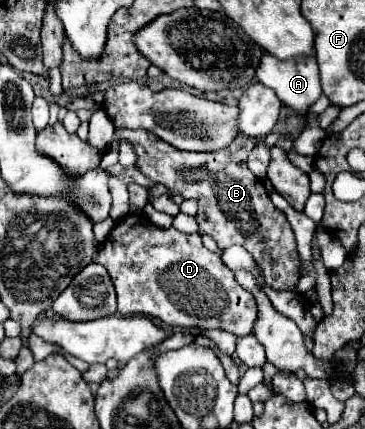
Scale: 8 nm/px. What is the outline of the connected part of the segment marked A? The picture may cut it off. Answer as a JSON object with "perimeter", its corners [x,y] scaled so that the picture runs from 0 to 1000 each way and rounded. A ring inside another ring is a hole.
{"perimeter":[[[721,126],[704,159],[704,182],[715,196],[742,205],[781,247],[825,266],[841,261],[841,247],[879,224],[874,159],[858,131],[797,145]]]}

